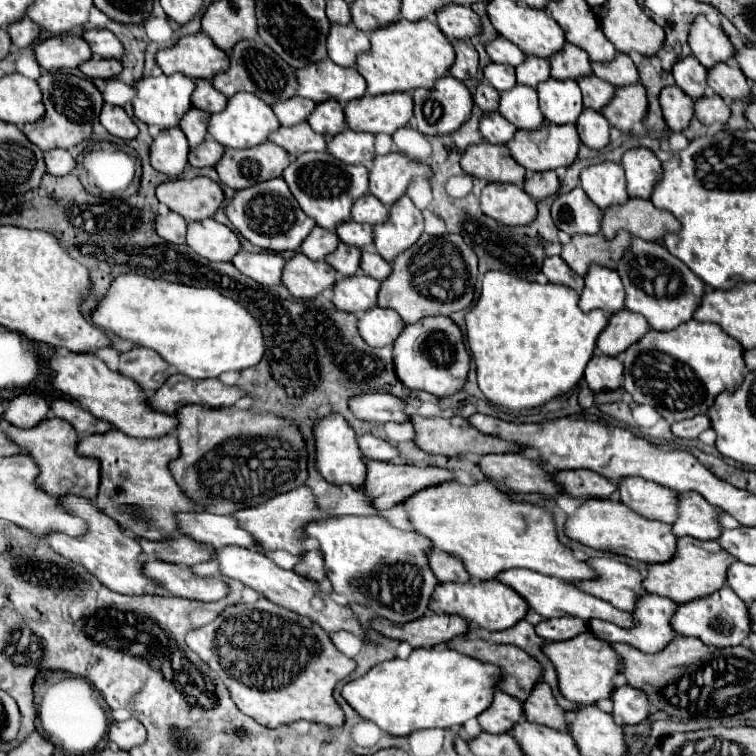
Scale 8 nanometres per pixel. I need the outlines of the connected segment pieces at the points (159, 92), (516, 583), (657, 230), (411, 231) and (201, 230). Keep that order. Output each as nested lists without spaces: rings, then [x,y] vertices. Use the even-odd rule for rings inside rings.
[[[147,76],[143,80],[137,82],[137,96],[133,100],[133,114],[149,124],[149,126],[157,126],[161,130],[169,130],[169,128],[175,128],[179,126],[181,118],[187,114],[187,110],[191,108],[191,94],[195,90],[195,82],[189,80],[187,76]]]
[[[511,568],[511,570],[499,572],[495,576],[495,580],[501,582],[501,584],[505,584],[505,586],[509,586],[509,588],[513,588],[529,604],[529,608],[533,608],[543,618],[557,618],[557,616],[575,616],[575,618],[581,618],[581,620],[601,618],[601,620],[609,620],[609,622],[621,624],[621,626],[629,626],[633,622],[631,614],[617,610],[615,606],[607,604],[605,600],[599,600],[599,598],[595,598],[591,594],[585,594],[585,592],[577,590],[575,586],[571,586],[569,582],[551,578],[551,576],[543,576],[543,574],[533,572],[533,570]]]
[[[629,198],[629,204],[621,208],[607,208],[603,212],[603,236],[613,240],[617,232],[627,230],[631,236],[647,242],[663,242],[665,232],[671,228],[681,228],[677,218],[665,210],[659,210],[651,200]]]
[[[409,196],[397,200],[397,204],[389,208],[389,212],[391,212],[389,222],[375,226],[373,232],[377,252],[387,262],[393,262],[397,254],[411,248],[423,234],[423,216]]]
[[[215,220],[189,222],[187,244],[203,258],[211,262],[231,262],[235,254],[241,252],[241,242],[237,234]]]

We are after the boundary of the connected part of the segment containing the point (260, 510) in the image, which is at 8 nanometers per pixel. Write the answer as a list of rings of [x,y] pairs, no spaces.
[[[301,486],[299,490],[279,494],[279,496],[259,504],[259,506],[243,508],[243,510],[235,512],[233,518],[239,522],[239,526],[243,530],[247,530],[253,536],[253,540],[257,542],[257,546],[263,554],[269,554],[273,550],[287,550],[287,552],[293,552],[293,554],[301,554],[301,550],[293,544],[293,538],[303,536],[305,524],[319,520],[319,516],[315,514],[315,508],[317,506],[315,506],[315,498],[313,498],[311,490],[307,486]]]

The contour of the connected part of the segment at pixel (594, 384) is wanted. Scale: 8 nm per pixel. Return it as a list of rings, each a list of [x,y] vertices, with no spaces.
[[[593,356],[593,362],[585,370],[585,380],[593,392],[617,390],[623,382],[623,364],[619,358]]]

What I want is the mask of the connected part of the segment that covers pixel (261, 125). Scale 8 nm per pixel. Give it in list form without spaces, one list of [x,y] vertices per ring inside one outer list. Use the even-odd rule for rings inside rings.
[[[239,92],[239,96],[233,96],[227,102],[227,108],[221,114],[213,114],[209,120],[209,134],[223,144],[225,148],[235,148],[235,150],[243,150],[243,148],[255,148],[259,144],[265,144],[269,140],[269,136],[279,128],[279,120],[273,114],[271,106],[265,104],[263,100],[259,100],[257,96],[251,96],[249,92]]]

